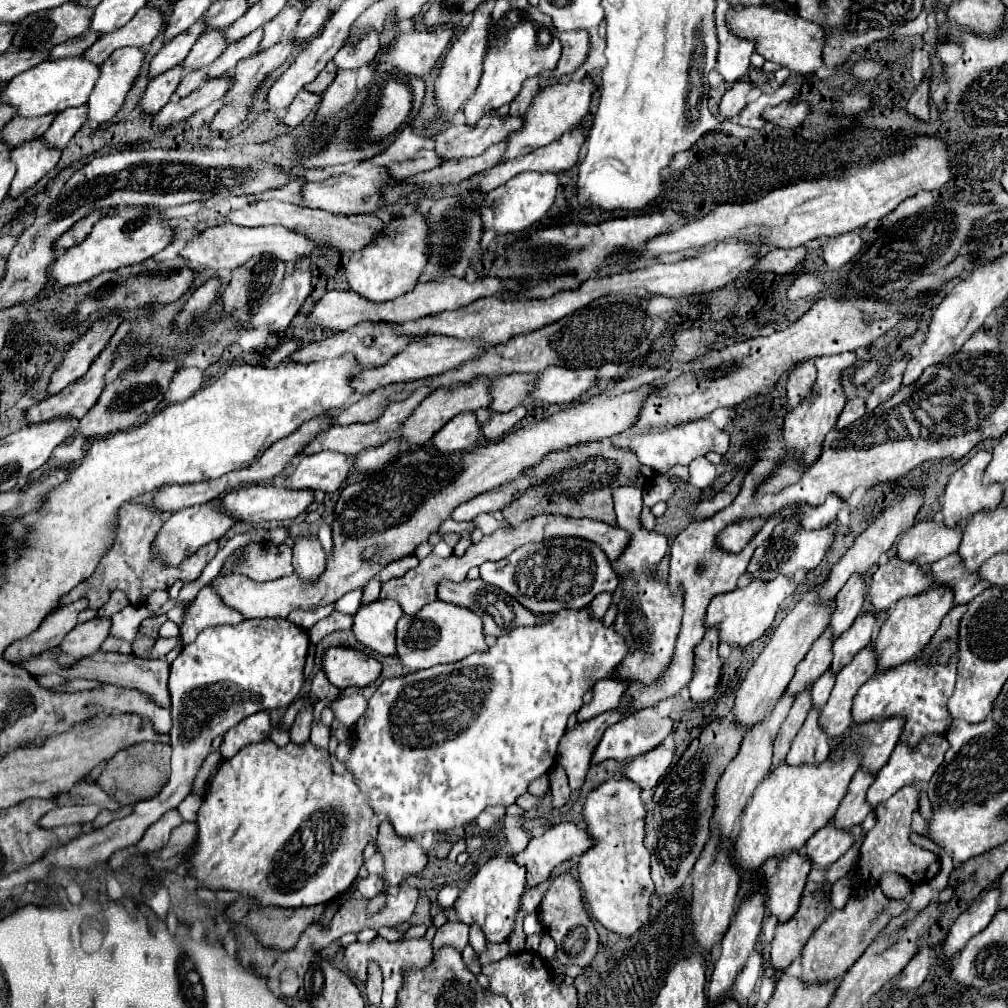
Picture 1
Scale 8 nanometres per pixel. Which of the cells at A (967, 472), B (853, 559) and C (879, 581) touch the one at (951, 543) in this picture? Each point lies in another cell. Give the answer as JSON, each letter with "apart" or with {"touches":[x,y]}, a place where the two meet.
{"A":{"touches":[951,527]},"B":{"touches":[903,532]},"C":{"touches":[911,563]}}

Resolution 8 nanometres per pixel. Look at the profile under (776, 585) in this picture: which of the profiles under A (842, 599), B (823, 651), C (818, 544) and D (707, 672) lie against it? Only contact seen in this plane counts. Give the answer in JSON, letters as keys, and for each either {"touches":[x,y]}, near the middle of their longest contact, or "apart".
{"A":"apart","B":"apart","C":{"touches":[775,577]},"D":{"touches":[717,629]}}

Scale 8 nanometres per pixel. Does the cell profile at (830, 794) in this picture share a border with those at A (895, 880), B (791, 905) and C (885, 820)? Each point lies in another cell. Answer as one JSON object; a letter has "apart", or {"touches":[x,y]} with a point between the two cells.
{"A":"apart","B":{"touches":[778,858]},"C":"apart"}

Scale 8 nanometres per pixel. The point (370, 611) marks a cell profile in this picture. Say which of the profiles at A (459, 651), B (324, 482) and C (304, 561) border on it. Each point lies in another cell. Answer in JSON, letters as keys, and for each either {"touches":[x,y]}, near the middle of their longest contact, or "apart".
{"A":{"touches":[395,634]},"B":"apart","C":"apart"}

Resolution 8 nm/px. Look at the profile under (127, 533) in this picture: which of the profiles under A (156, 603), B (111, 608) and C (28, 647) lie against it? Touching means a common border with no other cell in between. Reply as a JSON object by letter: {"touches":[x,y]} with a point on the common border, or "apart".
{"A":{"touches":[152,591]},"B":{"touches":[110,595]},"C":{"touches":[75,601]}}

